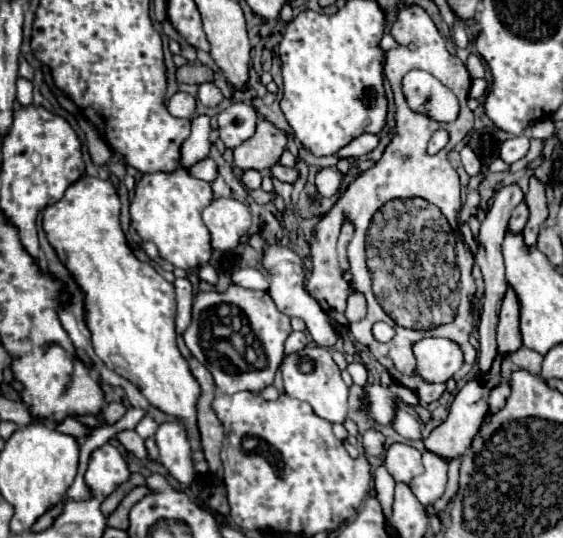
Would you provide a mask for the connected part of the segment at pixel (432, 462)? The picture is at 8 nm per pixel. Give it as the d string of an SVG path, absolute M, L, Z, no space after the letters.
M424 451L424 473L408 483L422 505L432 505L436 499L442 497L446 489L446 471L448 471L446 459L440 459L434 453Z

